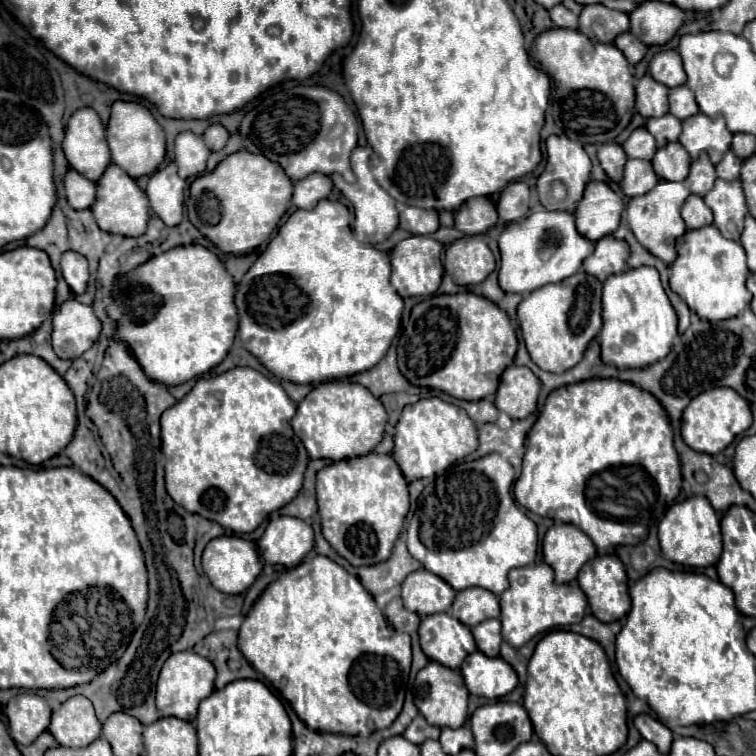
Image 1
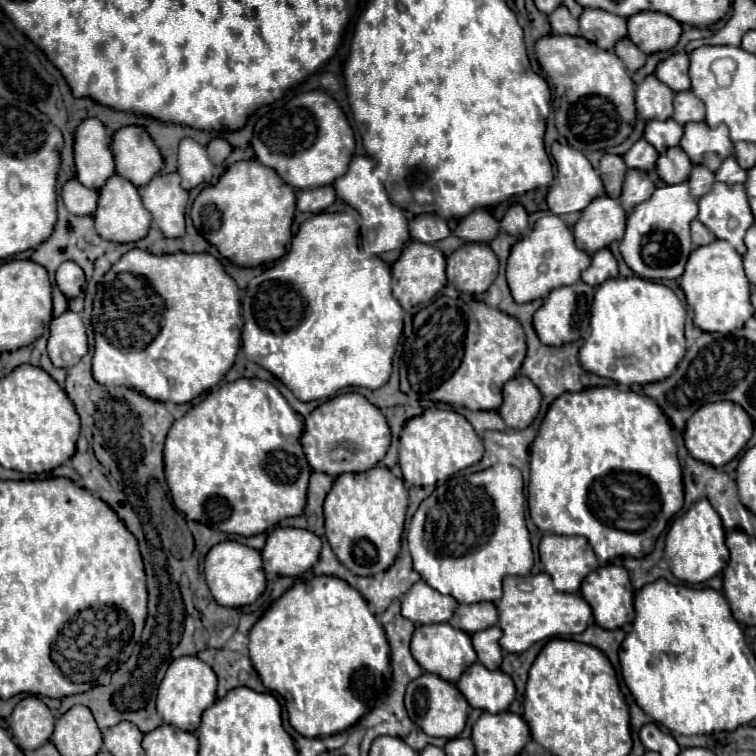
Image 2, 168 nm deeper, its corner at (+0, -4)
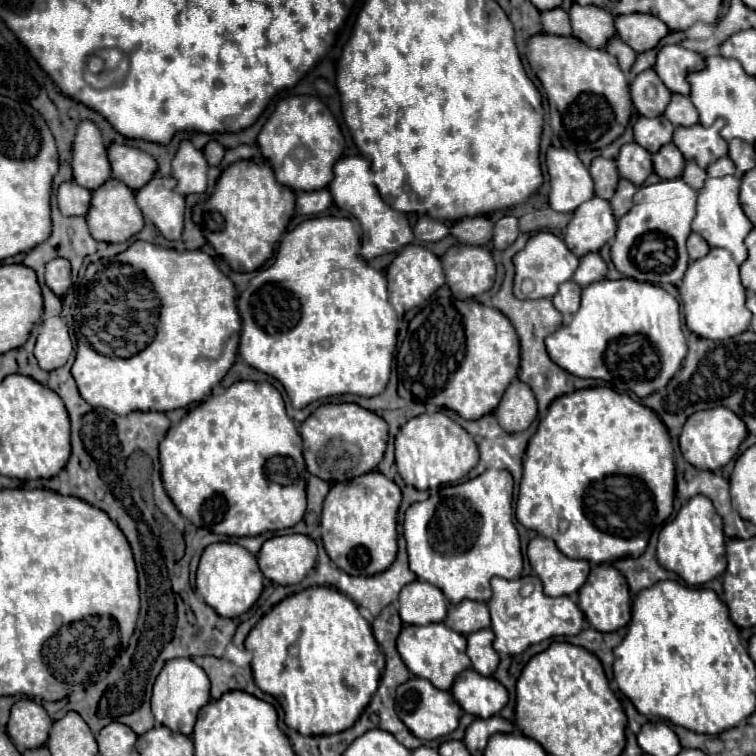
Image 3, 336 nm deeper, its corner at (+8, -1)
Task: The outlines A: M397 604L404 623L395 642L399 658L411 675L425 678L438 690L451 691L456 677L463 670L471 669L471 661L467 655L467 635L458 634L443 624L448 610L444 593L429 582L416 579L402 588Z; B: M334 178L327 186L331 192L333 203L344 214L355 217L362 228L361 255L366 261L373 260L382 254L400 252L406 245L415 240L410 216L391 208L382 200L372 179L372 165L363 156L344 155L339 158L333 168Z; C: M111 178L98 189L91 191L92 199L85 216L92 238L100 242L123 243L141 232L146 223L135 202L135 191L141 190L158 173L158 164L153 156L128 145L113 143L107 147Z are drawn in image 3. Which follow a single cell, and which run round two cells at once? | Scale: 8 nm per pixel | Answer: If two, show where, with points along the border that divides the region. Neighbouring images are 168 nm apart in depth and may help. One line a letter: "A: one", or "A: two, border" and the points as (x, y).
A: two, border (442, 622), (423, 624), (404, 624)
B: one
C: two, border (111, 177), (115, 177), (125, 183), (134, 191)

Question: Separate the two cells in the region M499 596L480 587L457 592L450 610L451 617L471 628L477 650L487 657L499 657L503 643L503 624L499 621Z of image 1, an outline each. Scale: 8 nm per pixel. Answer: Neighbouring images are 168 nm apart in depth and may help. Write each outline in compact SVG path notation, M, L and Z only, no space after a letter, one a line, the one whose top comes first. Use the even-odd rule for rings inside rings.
M471 587L457 592L450 610L451 617L471 628L485 619L500 618L499 596L480 587Z
M499 618L485 619L471 627L477 650L487 657L499 657L503 643L503 624Z

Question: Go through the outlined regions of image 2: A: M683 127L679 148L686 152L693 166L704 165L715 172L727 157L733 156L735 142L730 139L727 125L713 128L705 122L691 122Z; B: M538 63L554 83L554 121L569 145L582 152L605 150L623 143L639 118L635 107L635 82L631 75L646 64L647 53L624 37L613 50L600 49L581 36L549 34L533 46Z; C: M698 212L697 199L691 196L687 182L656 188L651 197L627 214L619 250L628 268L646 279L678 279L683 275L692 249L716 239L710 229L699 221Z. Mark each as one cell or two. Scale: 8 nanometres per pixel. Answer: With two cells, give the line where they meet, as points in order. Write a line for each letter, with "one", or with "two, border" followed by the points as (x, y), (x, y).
A: one
B: two, border (614, 50), (623, 63), (630, 75)
C: two, border (696, 218), (689, 224), (690, 240), (693, 247)

